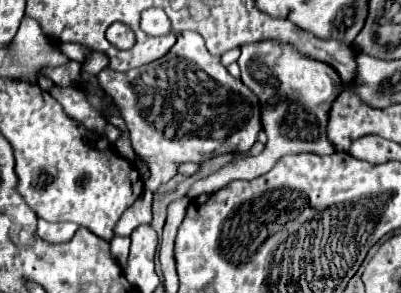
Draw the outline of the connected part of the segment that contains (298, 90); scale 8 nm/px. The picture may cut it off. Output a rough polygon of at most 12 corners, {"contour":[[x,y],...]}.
{"contour":[[291,45],[241,47],[269,143],[213,173],[213,191],[285,155],[333,153],[343,81]]}

